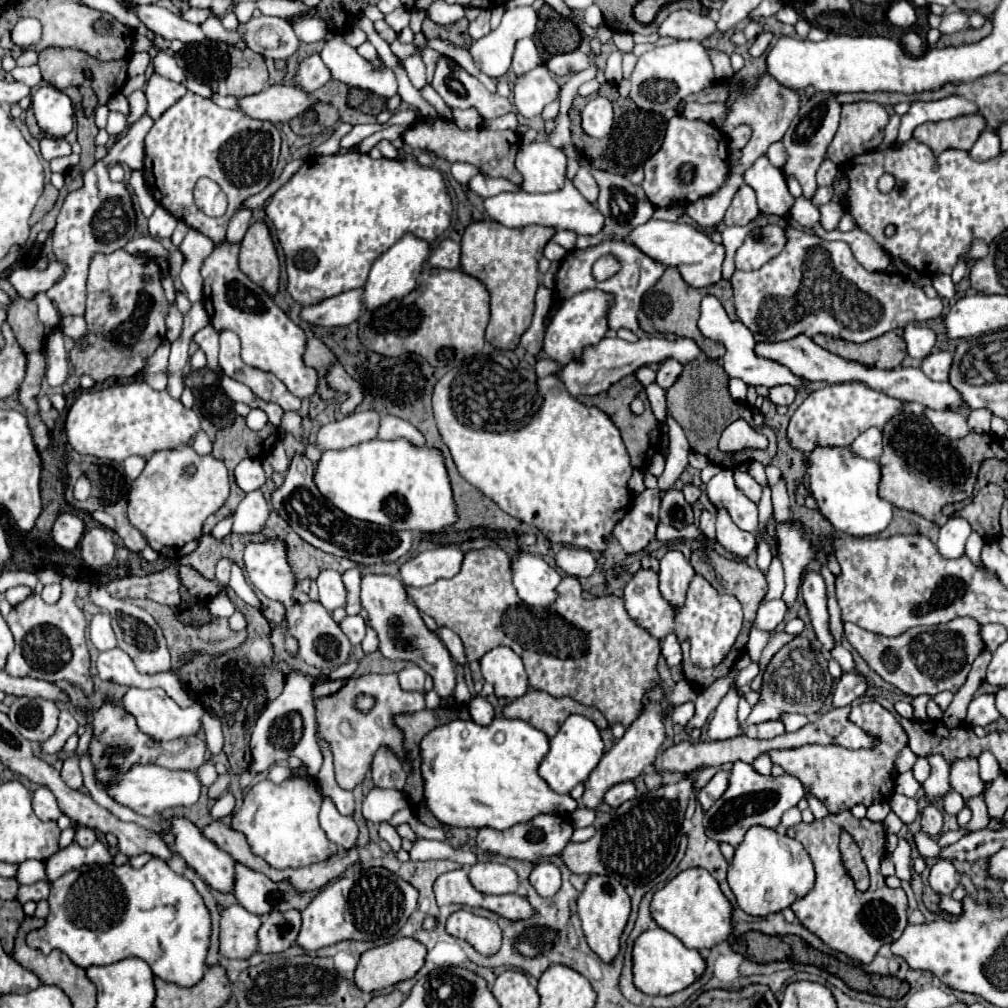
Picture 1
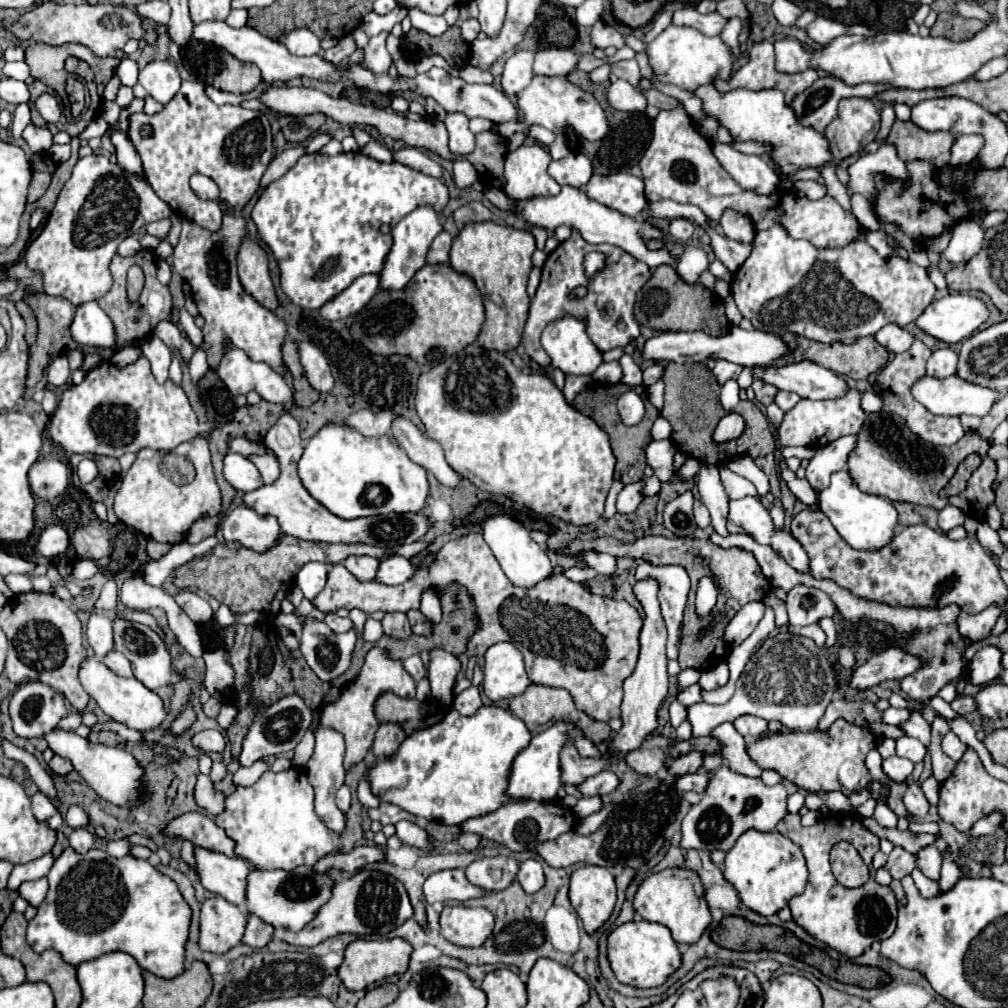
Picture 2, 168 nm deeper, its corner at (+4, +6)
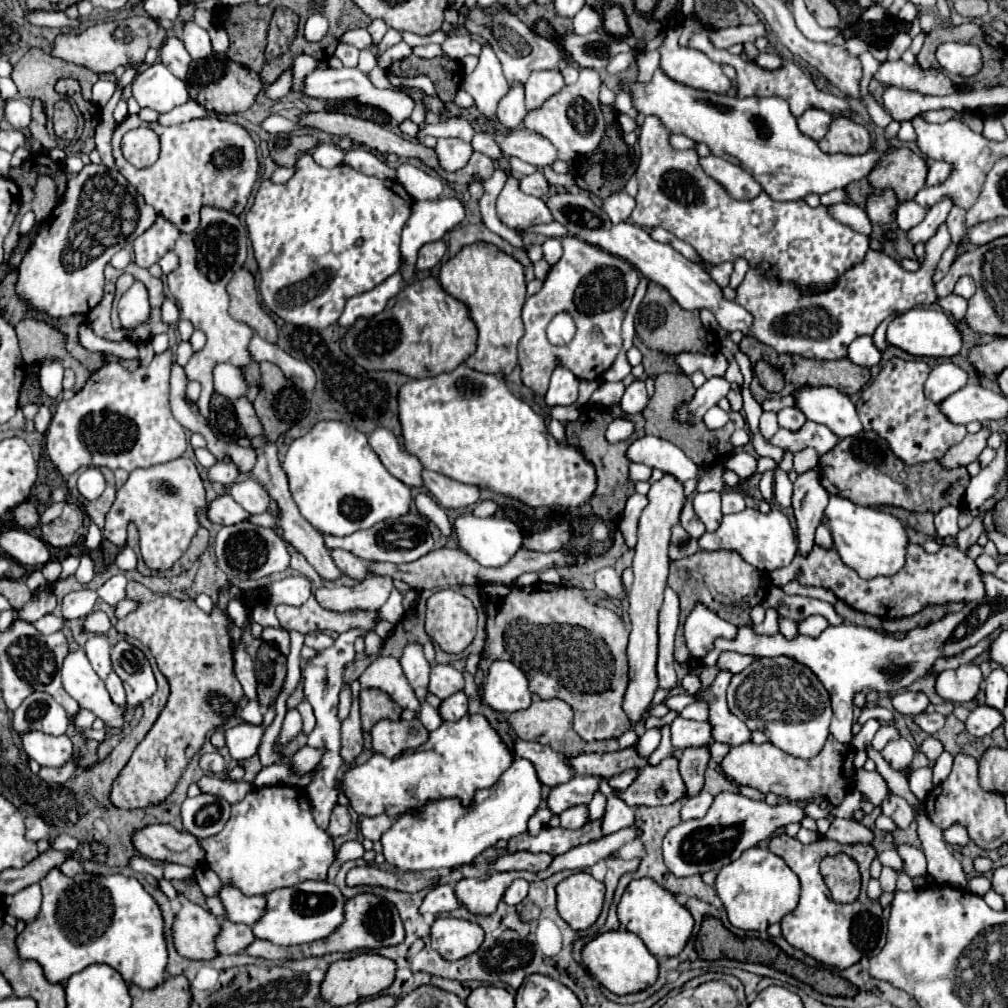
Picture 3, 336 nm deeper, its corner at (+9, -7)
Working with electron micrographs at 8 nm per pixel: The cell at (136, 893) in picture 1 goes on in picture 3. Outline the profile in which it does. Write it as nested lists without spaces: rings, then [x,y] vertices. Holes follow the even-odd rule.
[[[54,868],[42,882],[42,908],[38,916],[26,924],[24,932],[18,934],[16,946],[22,960],[36,960],[48,982],[64,984],[72,974],[84,970],[90,964],[102,962],[112,966],[120,972],[120,976],[128,984],[136,984],[140,988],[156,988],[164,982],[166,974],[166,940],[162,934],[164,922],[158,904],[154,898],[142,888],[136,878],[128,878],[122,874],[112,876],[92,876],[92,874],[78,874],[74,878],[64,876],[58,868]]]

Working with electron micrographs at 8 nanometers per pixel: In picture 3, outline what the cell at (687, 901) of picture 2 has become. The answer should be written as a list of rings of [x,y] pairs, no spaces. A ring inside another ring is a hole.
[[[650,878],[632,880],[624,890],[616,912],[618,912],[620,924],[626,926],[628,932],[638,934],[644,940],[646,948],[656,958],[678,956],[686,946],[694,928],[694,918],[690,916],[690,912],[682,904],[678,904],[668,890],[664,890]]]

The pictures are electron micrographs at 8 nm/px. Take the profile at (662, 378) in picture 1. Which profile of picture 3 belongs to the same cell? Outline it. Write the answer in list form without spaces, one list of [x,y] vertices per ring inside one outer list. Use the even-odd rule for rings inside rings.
[[[634,380],[624,392],[624,396],[620,400],[620,408],[624,414],[636,414],[636,412],[642,412],[646,408],[646,404],[648,404],[648,394],[646,394],[644,382]]]

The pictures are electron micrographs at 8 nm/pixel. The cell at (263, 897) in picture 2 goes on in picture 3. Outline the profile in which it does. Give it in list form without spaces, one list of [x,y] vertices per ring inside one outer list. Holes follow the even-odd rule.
[[[308,880],[294,888],[280,888],[270,892],[264,916],[252,926],[256,938],[264,938],[278,946],[296,946],[328,938],[344,922],[346,898],[342,892],[326,880]]]

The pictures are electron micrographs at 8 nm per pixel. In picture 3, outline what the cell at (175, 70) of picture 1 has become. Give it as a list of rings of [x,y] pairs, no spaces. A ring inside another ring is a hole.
[[[128,116],[122,124],[116,126],[112,138],[116,170],[138,188],[146,204],[150,204],[160,216],[170,220],[180,232],[194,232],[200,224],[198,214],[202,206],[222,208],[236,216],[244,212],[258,178],[258,154],[256,144],[242,126],[218,120],[214,116],[176,126],[160,126],[158,122],[146,124],[160,136],[162,146],[158,162],[148,170],[134,168],[120,152],[122,136],[138,126],[144,126],[138,116]]]

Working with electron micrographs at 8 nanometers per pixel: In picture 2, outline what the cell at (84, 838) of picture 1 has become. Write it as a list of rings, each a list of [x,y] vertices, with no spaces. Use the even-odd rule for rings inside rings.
[[[85,827],[75,829],[75,831],[71,833],[71,837],[69,837],[69,843],[71,843],[71,847],[73,847],[77,853],[87,853],[87,851],[93,847],[93,841],[95,841],[93,833],[89,833]]]

